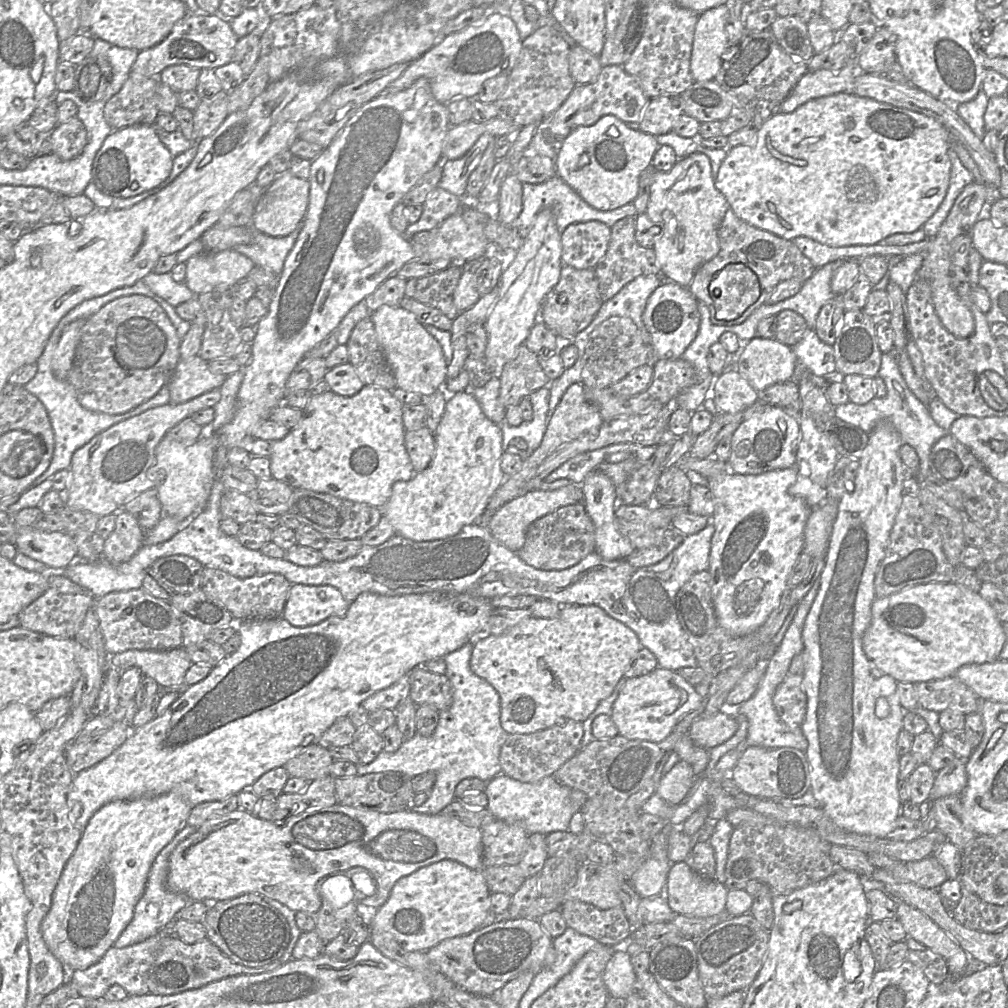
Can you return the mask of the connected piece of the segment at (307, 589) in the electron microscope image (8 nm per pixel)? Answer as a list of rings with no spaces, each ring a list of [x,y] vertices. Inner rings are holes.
[[[292,584],[281,617],[293,626],[306,627],[332,616],[343,616],[349,605],[341,592],[333,586]]]

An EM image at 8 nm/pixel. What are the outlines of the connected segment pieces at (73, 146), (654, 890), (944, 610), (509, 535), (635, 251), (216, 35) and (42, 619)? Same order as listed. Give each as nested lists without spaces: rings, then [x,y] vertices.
[[[77,117],[58,124],[47,136],[52,144],[52,153],[62,160],[79,156],[88,142],[87,130]]]
[[[648,857],[631,877],[631,886],[642,898],[660,895],[666,888],[670,865],[671,862]]]
[[[953,582],[919,584],[887,597],[876,598],[871,614],[871,623],[862,638],[863,650],[879,670],[897,682],[942,679],[954,675],[963,665],[996,661],[1000,659],[1006,641],[1002,623],[992,606],[979,593]]]
[[[571,483],[556,490],[535,489],[514,498],[498,509],[487,522],[487,528],[508,549],[518,552],[523,547],[528,528],[534,521],[560,507],[583,502],[583,499],[581,484]]]
[[[636,216],[625,217],[611,228],[611,238],[605,256],[594,268],[604,302],[614,297],[626,284],[641,275],[660,275],[660,264],[653,248],[645,248],[635,238]]]
[[[202,12],[187,14],[173,26],[162,42],[138,53],[130,74],[159,77],[165,68],[178,64],[190,65],[199,69],[216,69],[233,60],[238,39],[230,22],[222,20],[215,14]]]
[[[64,575],[51,576],[47,589],[19,615],[20,627],[55,638],[74,638],[95,598]]]

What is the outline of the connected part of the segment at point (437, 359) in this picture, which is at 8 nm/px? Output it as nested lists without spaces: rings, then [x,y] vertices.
[[[382,305],[371,313],[378,344],[396,380],[396,387],[428,396],[444,386],[447,379],[447,363],[438,341],[420,323],[415,314],[398,306]]]

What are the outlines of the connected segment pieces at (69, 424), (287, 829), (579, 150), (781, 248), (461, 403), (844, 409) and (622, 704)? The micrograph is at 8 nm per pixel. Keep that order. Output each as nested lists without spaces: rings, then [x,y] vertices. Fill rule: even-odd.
[[[105,294],[99,297],[88,299],[78,304],[66,315],[64,315],[52,331],[42,354],[37,360],[38,369],[36,375],[24,386],[30,393],[34,394],[45,406],[54,432],[55,443],[55,449],[49,467],[33,482],[33,484],[30,486],[31,488],[51,478],[56,472],[63,469],[69,469],[73,454],[82,446],[87,444],[96,435],[107,430],[115,424],[138,416],[149,409],[170,403],[169,388],[166,384],[152,398],[124,414],[110,415],[101,412],[94,412],[83,408],[80,405],[75,388],[67,380],[58,380],[54,376],[52,371],[52,358],[65,326],[78,319],[88,319],[90,316],[98,312],[103,306],[113,300],[114,297],[111,298],[111,294]]]
[[[336,803],[329,807],[323,808],[309,808],[305,812],[288,818],[283,824],[276,824],[271,821],[266,821],[259,818],[255,813],[249,813],[244,809],[235,810],[229,814],[212,818],[198,827],[197,831],[182,841],[171,853],[169,858],[169,869],[167,875],[167,886],[175,892],[187,896],[191,901],[202,901],[206,903],[230,900],[247,893],[262,894],[271,899],[277,900],[286,905],[291,910],[298,912],[303,911],[315,915],[322,905],[323,895],[329,894],[336,898],[349,898],[359,900],[360,904],[380,908],[388,900],[391,890],[395,883],[402,877],[410,875],[416,870],[428,866],[432,863],[444,860],[456,860],[471,869],[481,870],[483,868],[483,847],[482,847],[482,833],[478,827],[467,826],[459,819],[447,816],[441,813],[438,814],[420,814],[403,810],[394,813],[381,813],[369,809],[355,808]],[[348,870],[357,870],[364,872],[370,879],[370,892],[360,893],[358,895],[351,895],[350,891],[341,891],[331,888],[330,892],[323,892],[321,883],[327,877],[339,873],[347,873]]]
[[[615,116],[600,118],[594,125],[574,129],[564,140],[555,159],[556,175],[575,190],[585,202],[597,210],[610,211],[632,203],[639,192],[641,174],[652,167],[652,159],[659,148],[656,136],[630,129]]]
[[[730,208],[726,211],[725,216],[720,223],[718,237],[718,254],[699,267],[692,282],[689,284],[689,290],[697,301],[701,301],[708,306],[710,317],[714,324],[730,326],[743,323],[754,311],[767,301],[768,297],[779,283],[789,279],[797,279],[801,282],[805,282],[816,271],[812,262],[798,249],[793,241],[783,239],[768,231],[749,225],[739,219]],[[732,263],[742,263],[758,276],[761,294],[759,299],[740,317],[733,320],[717,319],[715,304],[709,293],[709,286],[717,274],[725,266]]]
[[[467,391],[448,396],[434,439],[435,455],[429,466],[415,473],[409,481],[396,481],[392,486],[392,494],[388,502],[382,508],[383,515],[393,525],[396,535],[414,541],[448,538],[457,534],[464,526],[474,524],[506,477],[518,473],[524,462],[520,456],[503,451],[503,434],[500,425],[484,415],[478,401]]]
[[[894,349],[883,353],[881,366],[878,372],[887,388],[887,394],[883,398],[874,397],[864,405],[858,405],[848,401],[836,406],[835,414],[841,420],[850,423],[865,433],[870,434],[881,421],[890,421],[901,436],[903,443],[909,444],[917,452],[920,460],[919,470],[915,479],[923,486],[923,480],[932,475],[929,465],[929,456],[933,445],[949,431],[936,424],[928,411],[929,403],[922,403],[908,388],[897,363],[897,354]]]
[[[657,666],[647,674],[626,679],[610,716],[620,735],[628,739],[660,742],[671,733],[680,717],[699,707],[703,699],[676,671]]]

